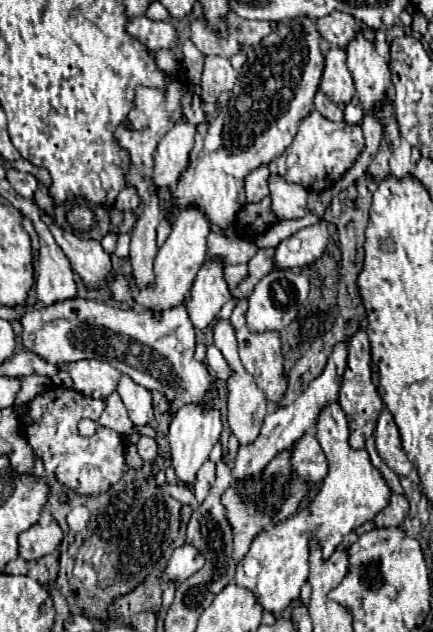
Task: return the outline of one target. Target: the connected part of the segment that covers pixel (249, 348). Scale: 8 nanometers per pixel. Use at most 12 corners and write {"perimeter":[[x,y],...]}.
{"perimeter":[[245,304],[235,306],[241,362],[267,402],[287,392],[279,332],[249,332]]}

